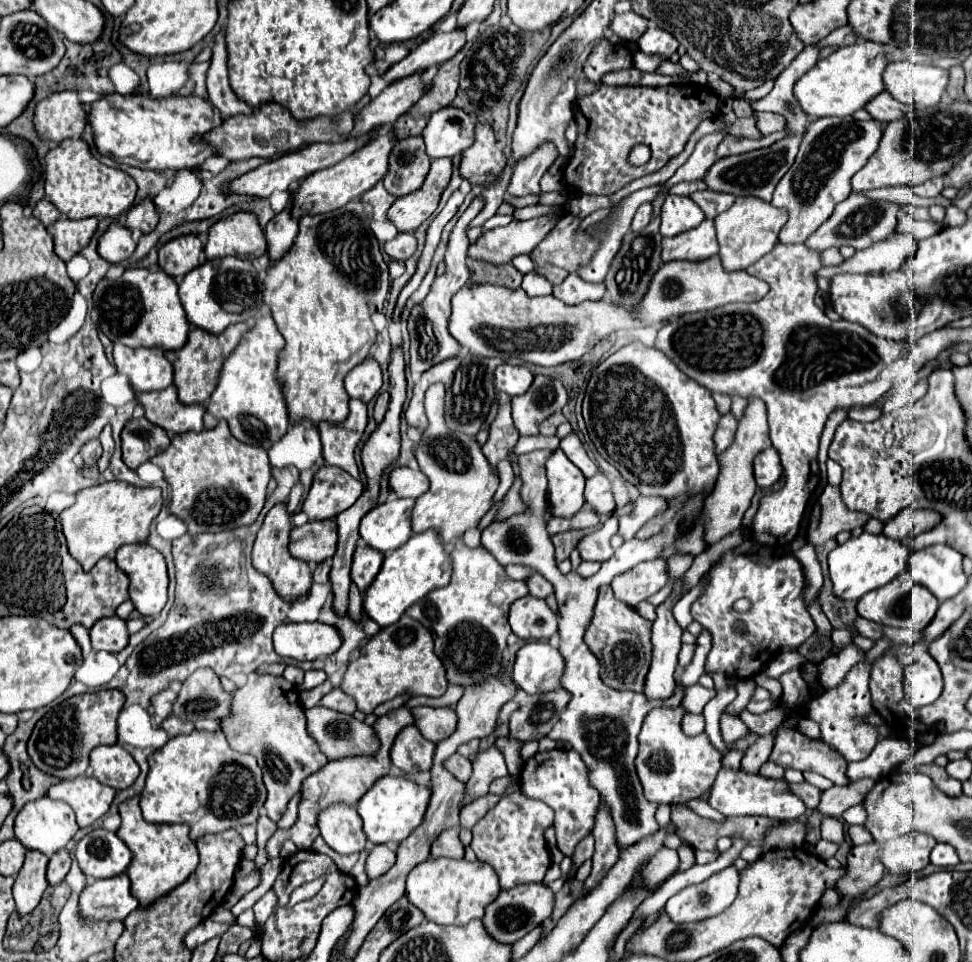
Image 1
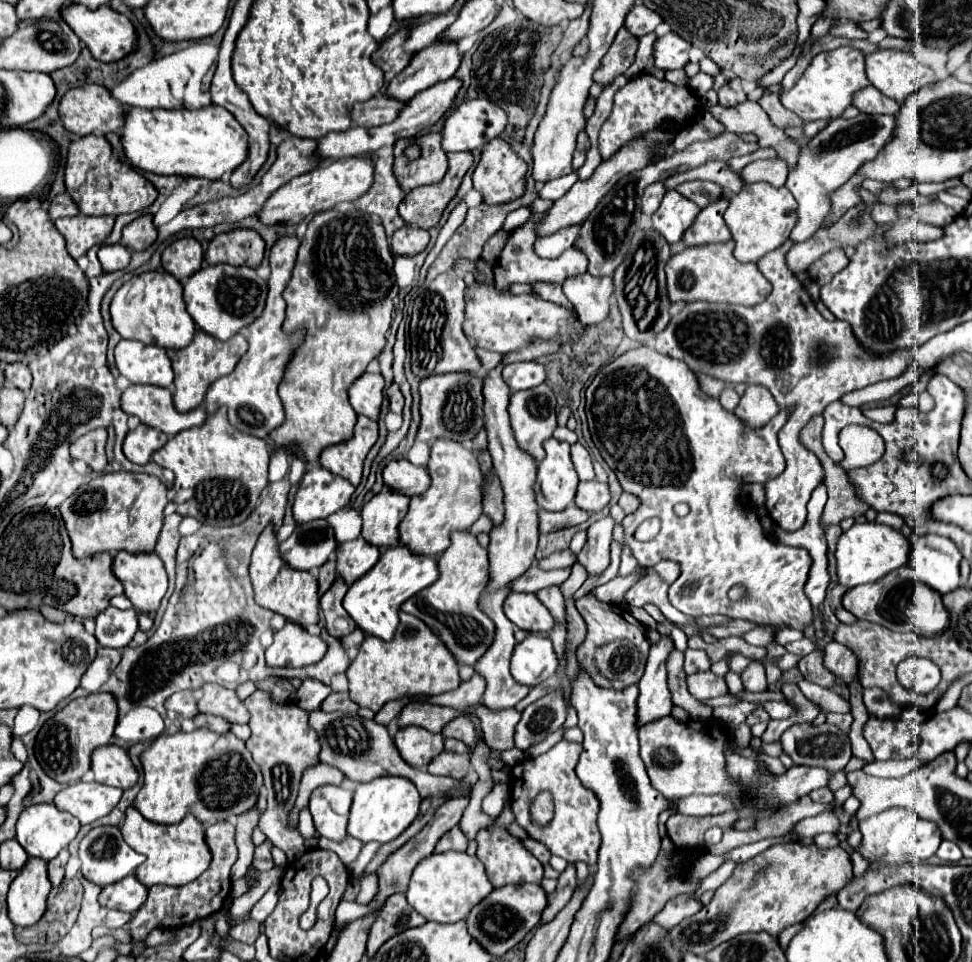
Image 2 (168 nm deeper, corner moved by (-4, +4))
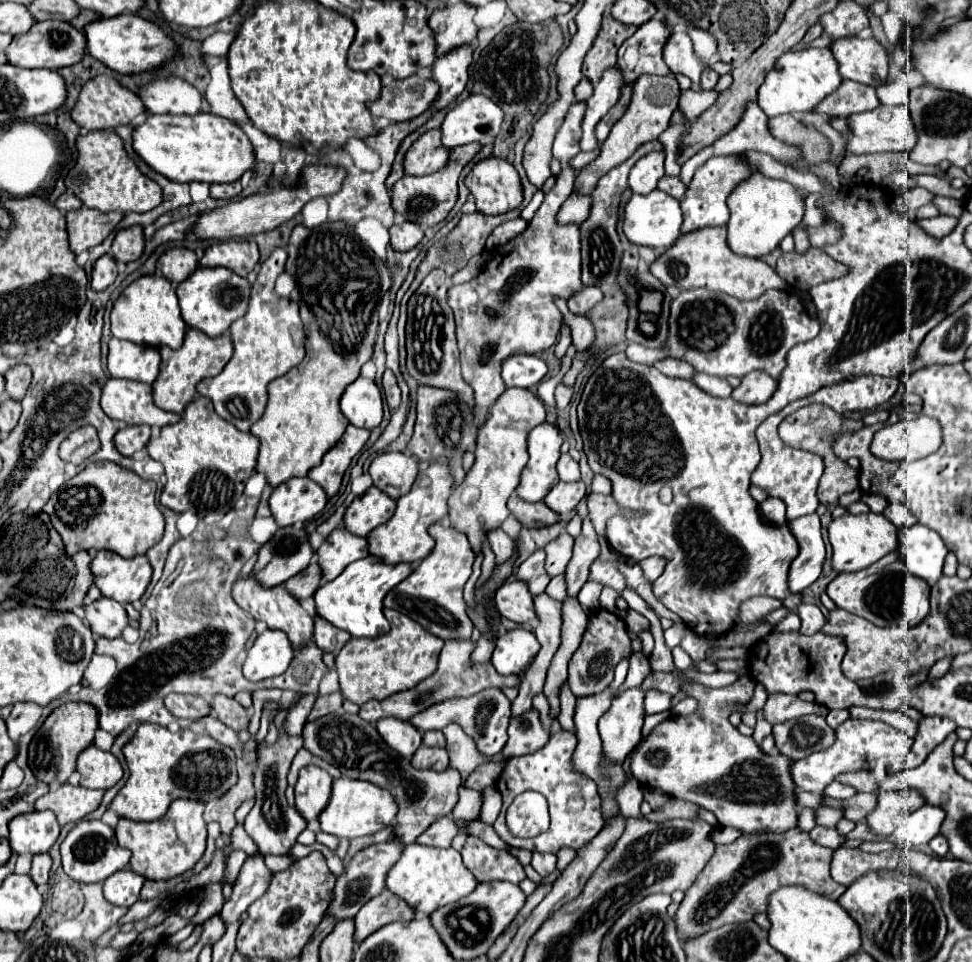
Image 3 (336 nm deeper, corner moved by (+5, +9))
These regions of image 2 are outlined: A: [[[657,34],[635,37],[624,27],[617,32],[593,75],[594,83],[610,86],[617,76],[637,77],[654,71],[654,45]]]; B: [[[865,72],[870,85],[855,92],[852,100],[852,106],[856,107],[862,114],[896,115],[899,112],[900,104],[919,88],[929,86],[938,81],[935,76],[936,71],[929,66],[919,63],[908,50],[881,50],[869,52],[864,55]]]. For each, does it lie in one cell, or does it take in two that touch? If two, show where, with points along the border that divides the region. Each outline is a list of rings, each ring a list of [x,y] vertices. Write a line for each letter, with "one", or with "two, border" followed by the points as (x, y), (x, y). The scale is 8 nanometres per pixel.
A: two, border (638, 37), (634, 60), (624, 72), (625, 74)
B: two, border (870, 85), (885, 95), (900, 103)

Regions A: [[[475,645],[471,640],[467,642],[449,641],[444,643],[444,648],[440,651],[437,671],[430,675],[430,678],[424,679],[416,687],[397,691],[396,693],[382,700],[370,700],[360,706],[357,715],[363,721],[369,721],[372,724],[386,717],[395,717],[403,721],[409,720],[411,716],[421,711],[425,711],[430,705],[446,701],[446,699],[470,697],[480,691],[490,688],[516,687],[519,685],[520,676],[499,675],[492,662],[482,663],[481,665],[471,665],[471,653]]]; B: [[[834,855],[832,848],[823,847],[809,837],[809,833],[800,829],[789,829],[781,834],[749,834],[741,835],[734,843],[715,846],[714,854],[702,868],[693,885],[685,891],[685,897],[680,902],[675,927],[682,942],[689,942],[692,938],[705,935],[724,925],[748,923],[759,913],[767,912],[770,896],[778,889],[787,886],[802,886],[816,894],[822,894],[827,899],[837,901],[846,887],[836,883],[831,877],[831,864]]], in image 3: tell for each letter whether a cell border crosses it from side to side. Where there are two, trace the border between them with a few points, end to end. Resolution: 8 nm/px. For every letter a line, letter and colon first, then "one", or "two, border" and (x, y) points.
A: one
B: one

